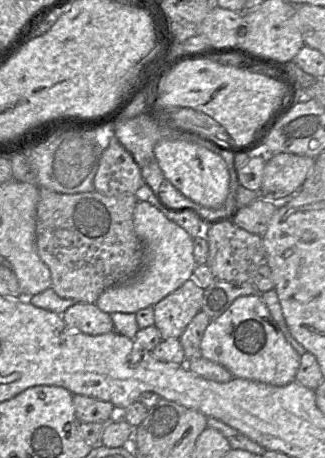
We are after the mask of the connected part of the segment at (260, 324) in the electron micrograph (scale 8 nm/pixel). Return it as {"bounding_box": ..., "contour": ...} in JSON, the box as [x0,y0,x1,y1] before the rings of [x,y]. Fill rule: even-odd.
{"bounding_box":[200,294,301,386],"contour":[[[261,294],[236,298],[222,315],[211,320],[201,340],[200,355],[224,366],[233,377],[285,386],[295,380],[301,356],[286,340]]]}

